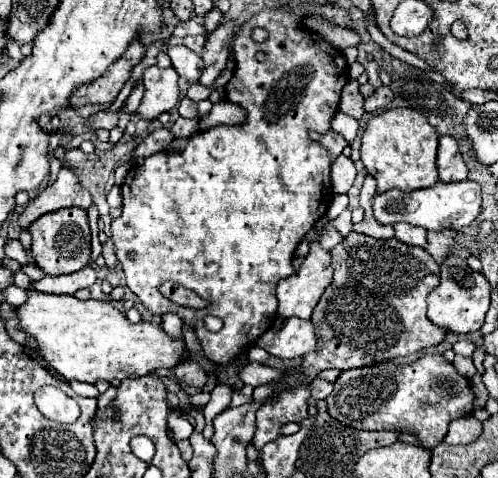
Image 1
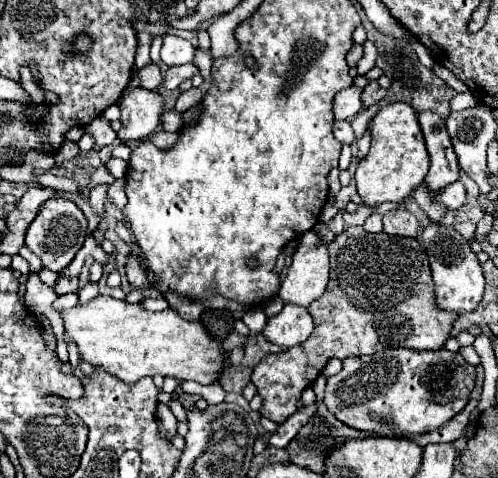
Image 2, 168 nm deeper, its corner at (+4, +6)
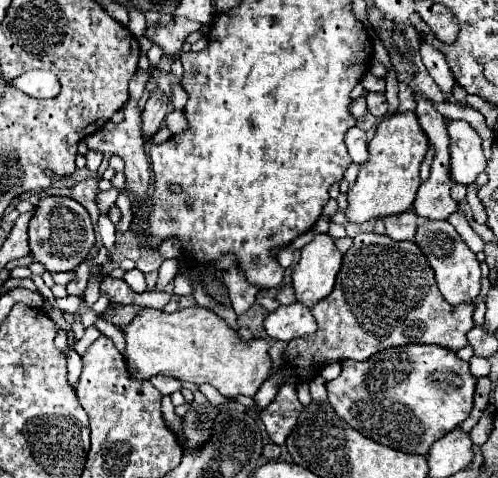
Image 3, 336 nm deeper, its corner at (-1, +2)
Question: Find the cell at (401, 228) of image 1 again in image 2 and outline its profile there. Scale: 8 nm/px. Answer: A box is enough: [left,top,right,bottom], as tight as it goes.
[383,210,419,238]

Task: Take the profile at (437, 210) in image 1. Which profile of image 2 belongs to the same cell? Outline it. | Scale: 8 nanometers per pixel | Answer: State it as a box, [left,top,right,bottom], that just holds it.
[427,180,467,210]

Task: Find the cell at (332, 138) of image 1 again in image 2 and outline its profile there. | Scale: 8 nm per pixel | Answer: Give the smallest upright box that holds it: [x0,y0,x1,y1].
[333,122,355,144]

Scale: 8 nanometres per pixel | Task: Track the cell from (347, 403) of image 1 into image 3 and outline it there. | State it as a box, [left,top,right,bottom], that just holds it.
[326,344,476,456]

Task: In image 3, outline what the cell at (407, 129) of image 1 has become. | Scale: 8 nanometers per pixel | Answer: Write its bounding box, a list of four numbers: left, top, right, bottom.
[344,112,428,224]

